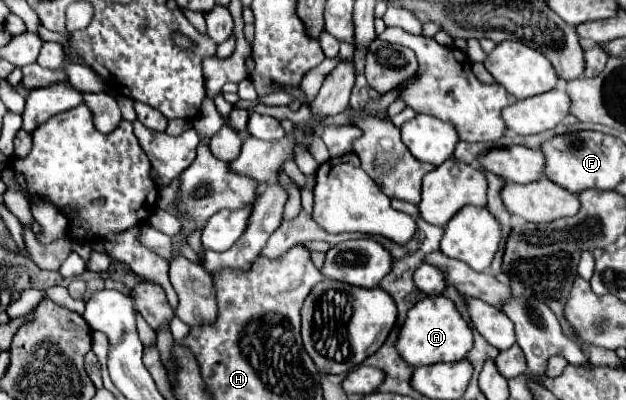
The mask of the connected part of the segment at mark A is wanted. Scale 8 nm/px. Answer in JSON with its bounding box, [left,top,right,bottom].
[397,295,473,367]

